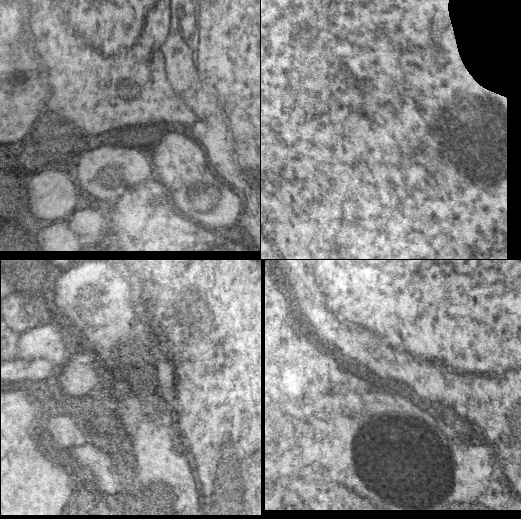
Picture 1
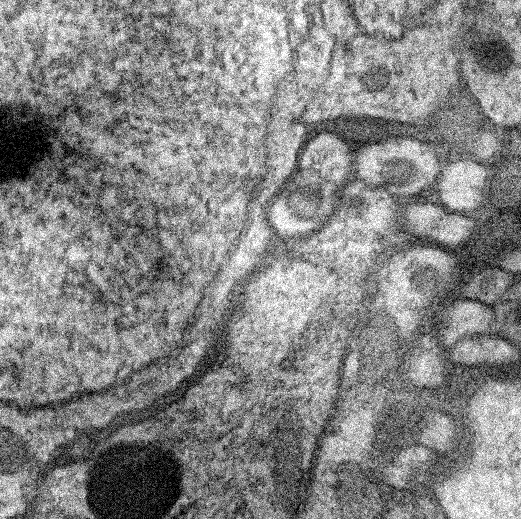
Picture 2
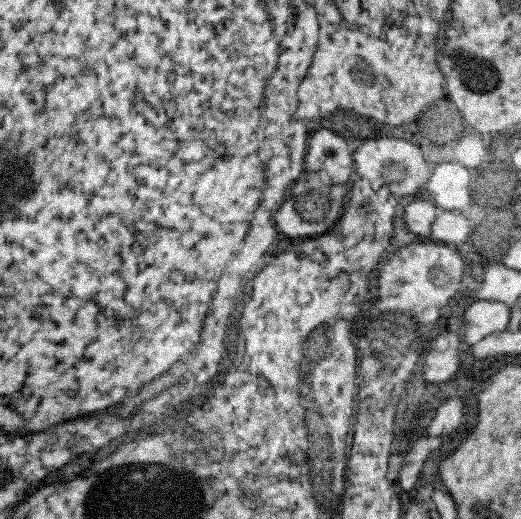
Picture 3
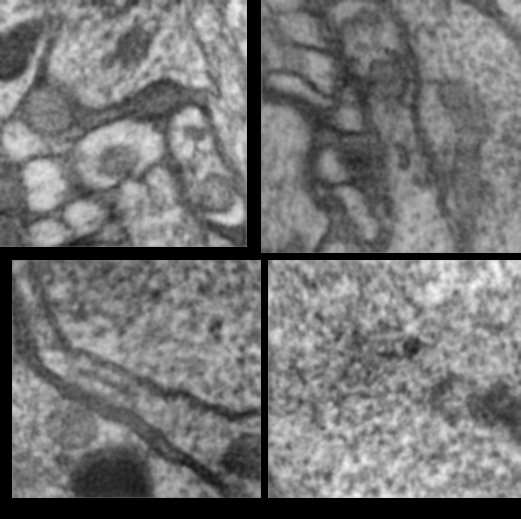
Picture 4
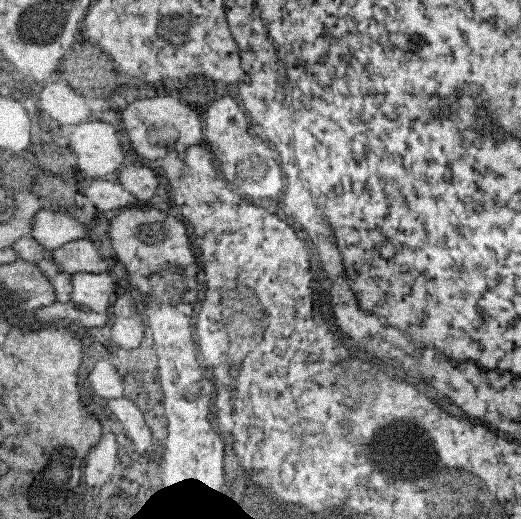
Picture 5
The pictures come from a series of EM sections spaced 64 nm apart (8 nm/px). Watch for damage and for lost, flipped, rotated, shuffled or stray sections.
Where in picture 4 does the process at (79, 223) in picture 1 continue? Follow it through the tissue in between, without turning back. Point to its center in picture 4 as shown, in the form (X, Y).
(81, 212)

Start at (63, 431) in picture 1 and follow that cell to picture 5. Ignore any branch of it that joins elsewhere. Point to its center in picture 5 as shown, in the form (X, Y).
(104, 380)

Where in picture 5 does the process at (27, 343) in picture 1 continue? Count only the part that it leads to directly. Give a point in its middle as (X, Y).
(94, 290)

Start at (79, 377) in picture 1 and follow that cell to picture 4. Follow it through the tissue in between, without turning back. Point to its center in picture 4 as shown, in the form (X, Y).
(351, 110)

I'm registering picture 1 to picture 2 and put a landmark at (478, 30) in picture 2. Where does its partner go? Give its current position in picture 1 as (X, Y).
(32, 57)

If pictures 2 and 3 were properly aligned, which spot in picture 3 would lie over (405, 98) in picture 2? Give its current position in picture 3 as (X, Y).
(395, 102)

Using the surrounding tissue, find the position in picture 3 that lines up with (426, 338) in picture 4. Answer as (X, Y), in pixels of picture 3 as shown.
(102, 81)

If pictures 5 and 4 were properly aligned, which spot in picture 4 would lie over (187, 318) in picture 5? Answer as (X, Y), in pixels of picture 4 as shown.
(412, 107)

